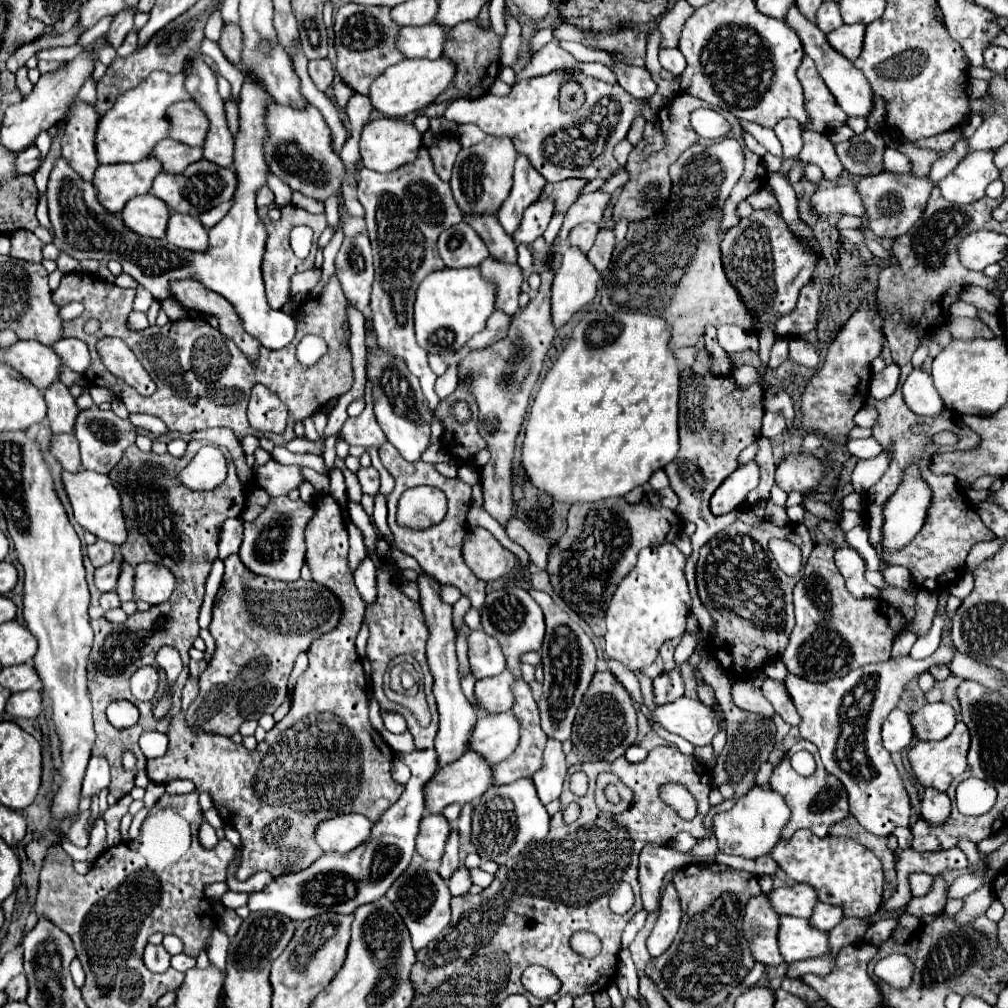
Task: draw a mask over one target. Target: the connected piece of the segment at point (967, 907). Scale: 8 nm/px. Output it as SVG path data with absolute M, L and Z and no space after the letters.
M984 885L984 887L976 889L976 891L970 893L968 897L964 897L964 907L962 907L962 911L956 915L956 921L958 921L960 925L972 923L972 919L974 919L976 915L984 913L994 899L996 899L996 897L994 897L994 889L992 889L990 885Z

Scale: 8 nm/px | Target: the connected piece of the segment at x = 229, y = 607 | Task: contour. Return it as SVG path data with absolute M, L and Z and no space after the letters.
M238 555L224 561L226 573L222 581L222 597L214 601L214 617L210 623L210 633L216 641L216 653L208 669L200 677L200 695L186 711L190 725L206 729L218 735L234 735L246 719L260 719L264 713L274 713L288 695L288 677L294 667L294 661L300 653L308 651L312 641L334 631L342 621L344 607L340 599L320 583L314 581L272 581L262 579L244 569Z

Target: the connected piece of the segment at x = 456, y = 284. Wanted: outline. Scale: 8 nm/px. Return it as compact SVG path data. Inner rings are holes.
M478 267L470 269L442 269L432 271L418 287L416 291L416 303L414 303L414 329L418 343L428 353L456 353L460 351L476 333L480 333L486 327L488 317L496 311L496 285L482 277Z

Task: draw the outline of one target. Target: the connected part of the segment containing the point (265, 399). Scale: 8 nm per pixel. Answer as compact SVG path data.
M260 383L254 385L248 405L248 421L258 431L274 431L282 433L286 427L286 405L278 399L278 395Z

